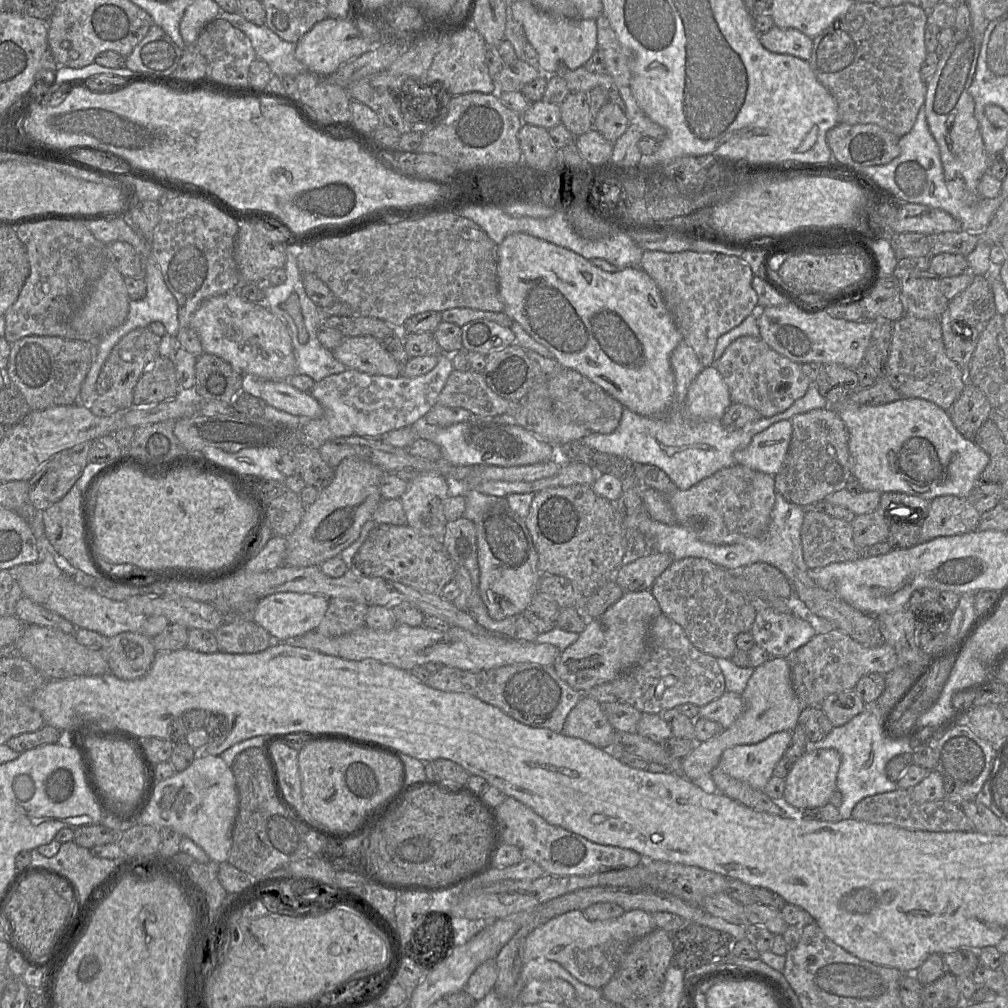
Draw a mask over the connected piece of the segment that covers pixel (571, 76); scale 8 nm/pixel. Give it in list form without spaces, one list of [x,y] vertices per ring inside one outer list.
[[[585,66],[575,70],[558,72],[567,83],[570,93],[590,92],[595,87],[604,88],[608,92],[608,99],[616,103],[626,114],[625,104],[612,76],[605,70],[590,72]]]

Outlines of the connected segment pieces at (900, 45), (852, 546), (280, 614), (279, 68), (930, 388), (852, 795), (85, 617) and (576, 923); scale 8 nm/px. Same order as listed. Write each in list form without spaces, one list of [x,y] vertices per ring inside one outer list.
[[[855,2],[845,14],[812,38],[808,63],[818,81],[833,96],[839,123],[872,123],[898,137],[911,131],[927,91],[920,70],[927,55],[925,29],[928,13],[909,2],[890,7],[881,7],[875,2]]]
[[[807,509],[805,512],[801,527],[801,543],[803,559],[810,570],[831,563],[855,560],[865,553],[854,541],[852,526],[849,522],[814,509]]]
[[[279,592],[260,599],[253,621],[264,628],[274,641],[291,641],[314,631],[324,617],[329,598],[323,595],[296,592]]]
[[[222,10],[219,17],[230,22],[251,40],[257,57],[268,64],[273,75],[295,78],[308,71],[306,66],[295,57],[297,43],[282,40],[265,24],[253,24],[239,12],[229,13]]]
[[[903,316],[894,322],[884,378],[906,398],[921,398],[948,410],[960,396],[966,373],[946,353],[939,320]]]
[[[865,703],[863,711],[848,723],[834,727],[821,741],[809,742],[807,751],[832,748],[841,755],[841,764],[837,774],[837,789],[843,795],[843,803],[839,807],[842,819],[851,818],[855,805],[863,798],[884,792],[897,790],[897,783],[886,773],[887,763],[895,756],[912,753],[914,737],[897,732],[892,723],[892,716],[896,707],[893,706],[883,713],[878,704],[869,706]]]
[[[46,544],[41,545],[36,562],[20,564],[8,571],[22,589],[24,596],[59,614],[76,628],[95,631],[108,638],[123,632],[142,632],[146,616],[133,613],[125,602],[108,599],[93,589],[77,584],[57,565],[54,556],[47,551]]]
[[[639,909],[625,911],[618,918],[604,921],[589,920],[583,911],[572,910],[551,918],[527,936],[523,964],[532,959],[546,958],[561,964],[583,984],[602,989],[614,976],[628,947],[656,928],[652,914]]]

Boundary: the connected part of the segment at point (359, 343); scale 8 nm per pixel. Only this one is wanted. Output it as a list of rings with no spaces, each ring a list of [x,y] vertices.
[[[373,336],[345,337],[332,353],[348,369],[367,374],[396,377],[402,371],[382,341]]]

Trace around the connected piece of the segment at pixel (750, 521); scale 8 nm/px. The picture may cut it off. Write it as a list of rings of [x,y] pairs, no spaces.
[[[734,463],[708,476],[686,490],[668,495],[677,524],[692,531],[700,540],[715,545],[730,545],[762,534],[770,523],[775,505],[773,475]]]

